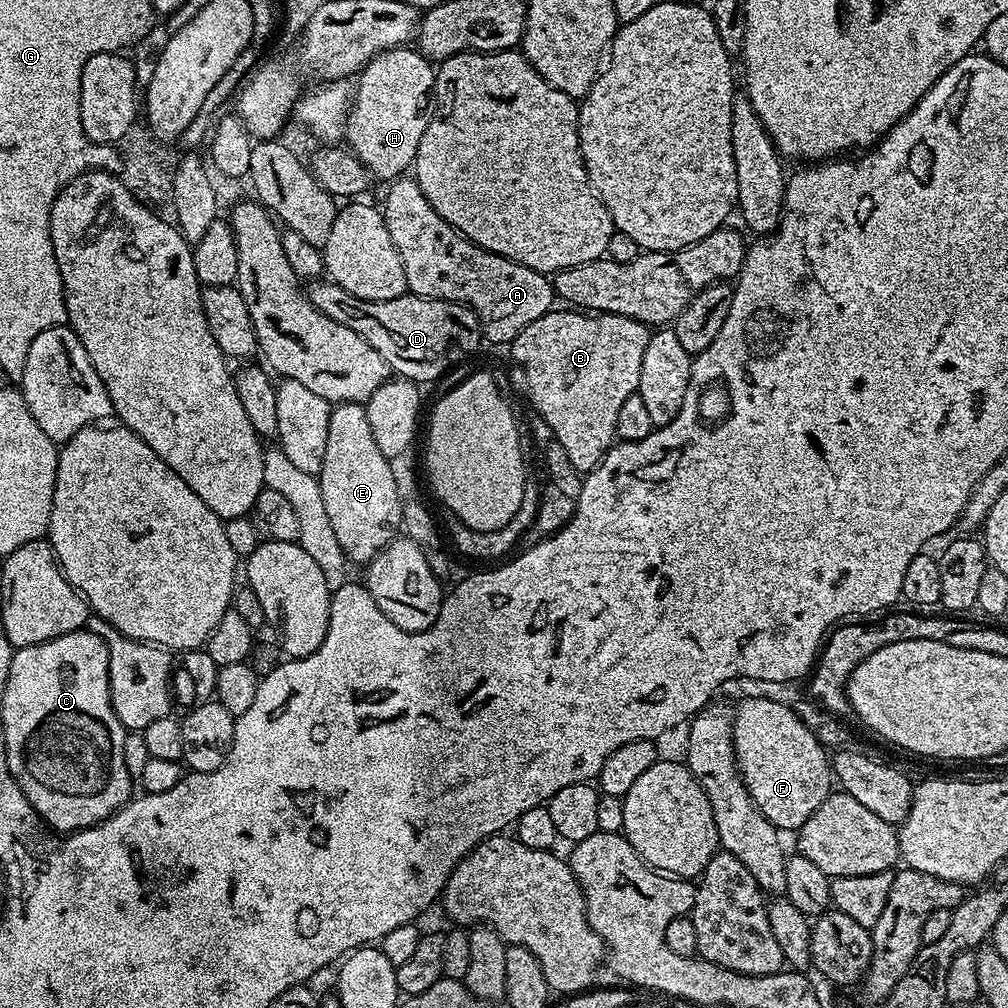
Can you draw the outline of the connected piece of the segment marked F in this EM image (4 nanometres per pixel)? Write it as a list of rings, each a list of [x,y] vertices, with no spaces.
[[[744,696],[741,701],[732,712],[732,745],[736,751],[736,766],[740,777],[744,779],[746,790],[756,807],[777,830],[798,830],[806,822],[806,818],[810,818],[810,814],[814,814],[814,810],[822,806],[828,793],[833,791],[834,773],[829,753],[800,721],[795,707],[774,702],[765,696]]]

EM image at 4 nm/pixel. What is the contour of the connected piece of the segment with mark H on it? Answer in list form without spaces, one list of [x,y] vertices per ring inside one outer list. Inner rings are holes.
[[[405,46],[392,48],[389,52],[379,52],[371,62],[364,65],[358,79],[360,88],[358,84],[352,110],[348,113],[346,144],[377,181],[391,182],[405,175],[415,165],[418,142],[422,142],[422,134],[426,134],[426,126],[434,108],[436,68],[433,61],[415,47]]]

